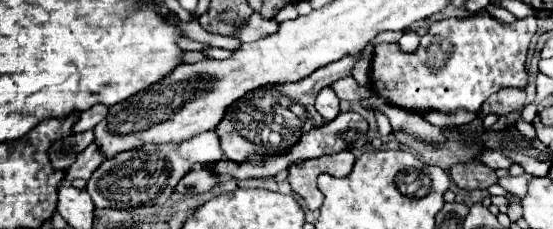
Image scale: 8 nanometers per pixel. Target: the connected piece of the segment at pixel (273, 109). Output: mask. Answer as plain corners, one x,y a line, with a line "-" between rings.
369,43
362,52
350,54
346,58
340,58
338,62
318,68
314,74
310,74
308,78
304,78
300,82
268,84
268,86
262,86
262,88
256,88
256,90
244,94
238,102
228,106
222,122
216,126
216,134
220,138
224,156
234,162
244,162
250,154
262,154
262,156
282,154
282,150
286,150
294,142
298,142
298,138
306,130
322,124
322,116
316,112
312,100
308,100
306,90
322,90
322,82
334,82
334,80
352,76
352,68
358,60
372,58
372,48
374,46

